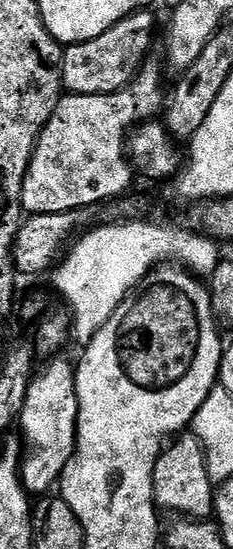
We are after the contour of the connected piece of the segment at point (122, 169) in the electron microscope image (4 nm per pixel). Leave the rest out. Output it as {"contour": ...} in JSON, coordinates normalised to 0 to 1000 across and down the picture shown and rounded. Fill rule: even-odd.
{"contour":[[[657,111],[609,117],[588,140],[532,162],[459,173],[270,171],[249,197],[223,206],[197,233],[146,273],[120,315],[103,322],[94,383],[129,392],[219,392],[279,384],[403,381],[416,370],[502,364],[536,357],[558,332],[584,326],[584,313],[558,302],[541,279],[541,257],[558,240],[592,230],[691,211],[721,180],[721,151],[695,146],[695,129]]]}

